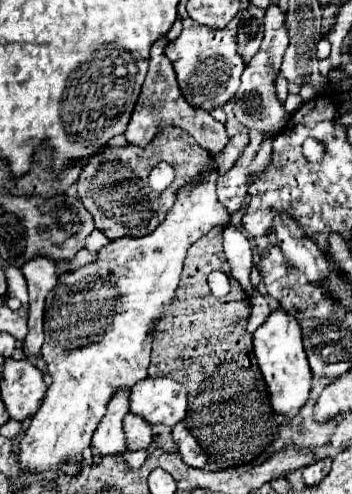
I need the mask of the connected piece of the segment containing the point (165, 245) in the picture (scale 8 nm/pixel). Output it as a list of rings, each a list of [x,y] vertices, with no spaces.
[[[208,166],[202,172],[204,180],[198,184],[190,183],[182,187],[177,195],[176,204],[168,212],[166,220],[146,238],[118,238],[100,248],[98,258],[74,272],[66,272],[58,278],[52,294],[46,298],[44,310],[44,344],[42,358],[48,364],[52,384],[46,390],[44,404],[34,414],[26,436],[20,442],[18,466],[20,474],[28,478],[58,474],[62,466],[68,464],[68,458],[82,454],[90,448],[90,438],[104,416],[104,410],[116,394],[116,390],[132,388],[138,380],[146,378],[150,352],[152,352],[152,330],[160,316],[164,316],[174,300],[174,292],[180,282],[182,264],[188,248],[202,238],[214,226],[228,226],[230,214],[220,212],[220,202],[216,194],[218,172],[214,166]]]

